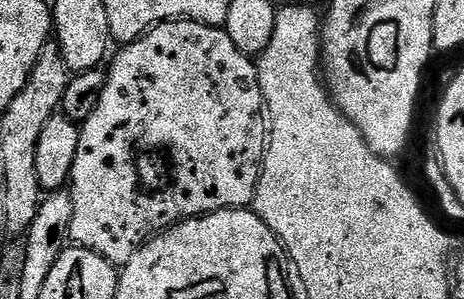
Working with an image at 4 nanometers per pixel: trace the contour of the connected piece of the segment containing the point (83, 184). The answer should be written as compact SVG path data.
M172 19L152 27L147 34L132 43L120 46L110 60L111 67L106 68L105 89L101 89L101 101L97 109L79 127L77 157L73 157L73 169L69 180L69 190L73 197L73 225L70 242L76 247L84 247L111 263L122 265L146 245L147 240L160 231L166 231L174 223L193 219L196 215L206 215L208 211L228 209L247 209L255 202L255 190L259 184L259 173L263 161L263 152L267 149L269 123L265 118L263 94L259 84L259 69L252 56L241 53L221 27L210 27L192 19Z

